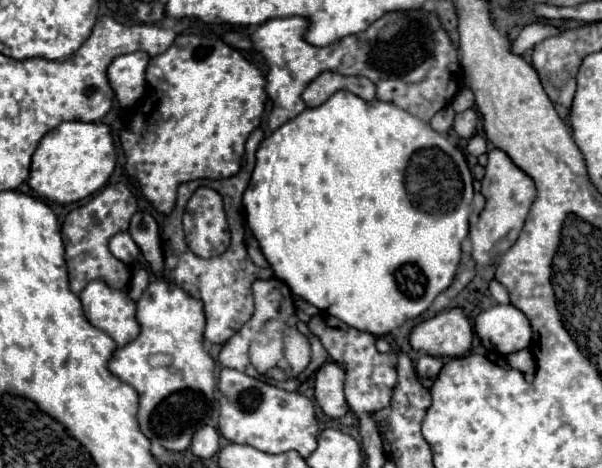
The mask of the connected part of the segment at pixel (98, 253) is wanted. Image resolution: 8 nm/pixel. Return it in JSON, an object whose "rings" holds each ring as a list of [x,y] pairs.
{"rings":[[[109,184],[105,186],[95,198],[85,202],[83,206],[71,210],[63,222],[63,242],[65,242],[65,260],[69,268],[69,286],[75,294],[79,294],[87,282],[103,280],[107,286],[115,290],[127,290],[131,280],[131,268],[119,262],[111,250],[109,240],[119,234],[127,232],[131,216],[137,212],[137,200],[125,184]]]}

